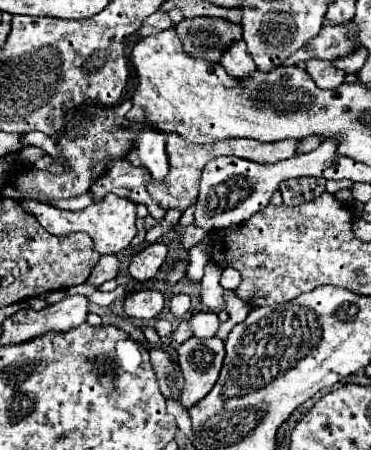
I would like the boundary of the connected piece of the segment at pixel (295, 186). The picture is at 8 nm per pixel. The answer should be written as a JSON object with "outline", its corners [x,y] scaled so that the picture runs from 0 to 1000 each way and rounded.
{"outline":[[[782,396],[755,413],[755,431],[765,440],[765,453],[798,458],[836,449],[879,427],[879,400],[873,396]]]}

